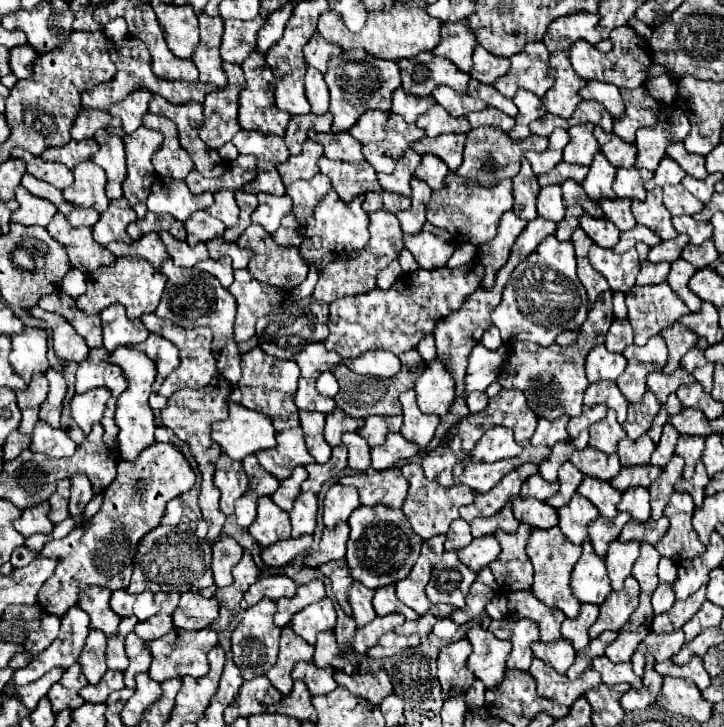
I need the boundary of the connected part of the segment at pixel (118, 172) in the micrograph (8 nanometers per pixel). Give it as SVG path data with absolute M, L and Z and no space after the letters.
M97 130L93 138L101 148L91 156L91 160L107 172L107 196L111 200L121 198L121 182L125 180L125 148L121 144L121 138L107 134L105 130Z

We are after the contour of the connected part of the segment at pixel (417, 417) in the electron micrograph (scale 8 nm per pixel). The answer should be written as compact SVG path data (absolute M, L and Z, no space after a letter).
M409 390L409 392L403 392L399 396L399 402L403 406L403 426L401 426L401 434L403 438L415 442L421 446L421 450L427 448L427 444L431 442L433 434L435 434L435 428L439 424L441 418L437 416L425 416L419 408L417 408L417 392Z

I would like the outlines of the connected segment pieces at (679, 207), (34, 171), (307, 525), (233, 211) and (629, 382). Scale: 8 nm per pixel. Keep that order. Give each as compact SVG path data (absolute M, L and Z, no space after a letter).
M675 184L675 186L663 186L663 192L665 192L665 208L673 214L673 216L681 216L681 214L697 214L695 210L701 212L703 204L701 200L697 200L693 194L689 194L683 184Z
M13 148L13 158L21 158L27 162L27 172L51 186L55 186L57 190L65 190L69 184L73 184L73 172L69 168L65 168L65 164L57 164L57 162L45 162L39 156L33 156L29 152L25 152L23 148Z
M301 492L293 502L293 510L289 514L293 524L291 532L293 538L303 534L313 534L317 526L317 496L313 492Z
M221 190L215 194L215 202L213 206L207 210L211 216L219 218L227 228L229 226L235 226L237 224L237 218L239 218L239 206L233 198L233 192L231 190Z
M653 336L645 346L629 346L623 352L625 360L627 360L627 368L625 372L619 376L617 386L621 390L621 394L631 402L639 402L641 396L647 390L647 374L651 372L659 372L663 370L663 366L667 364L667 346L663 336Z

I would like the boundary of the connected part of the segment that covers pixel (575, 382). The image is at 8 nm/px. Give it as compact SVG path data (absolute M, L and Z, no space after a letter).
M611 290L603 292L597 302L589 310L589 318L581 326L579 340L569 346L561 348L557 344L551 344L547 348L531 342L521 342L511 348L511 362L505 366L505 372L501 374L499 382L503 388L519 388L527 396L529 408L539 416L547 420L555 420L563 414L567 416L579 416L583 406L583 392L589 386L589 380L585 376L585 358L591 348L597 344L603 344L605 334L613 320L613 308L611 308Z

